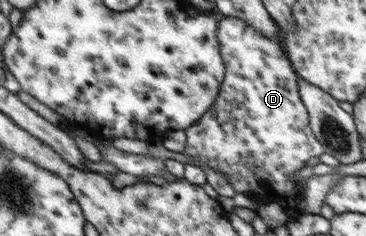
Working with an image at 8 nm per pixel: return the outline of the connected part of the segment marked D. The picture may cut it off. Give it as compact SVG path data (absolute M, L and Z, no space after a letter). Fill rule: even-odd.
M224 16L218 21L218 44L220 54L226 65L226 77L224 77L215 105L203 115L203 118L195 125L187 127L186 146L179 154L184 163L200 163L204 167L216 169L226 173L226 181L234 187L236 193L244 193L261 203L279 203L284 210L299 215L298 201L304 197L302 187L298 180L292 179L292 175L305 167L306 161L312 157L318 157L325 145L316 139L311 129L310 117L307 113L307 105L300 97L299 75L292 67L284 47L276 40L256 30L256 27L246 20L236 16Z

